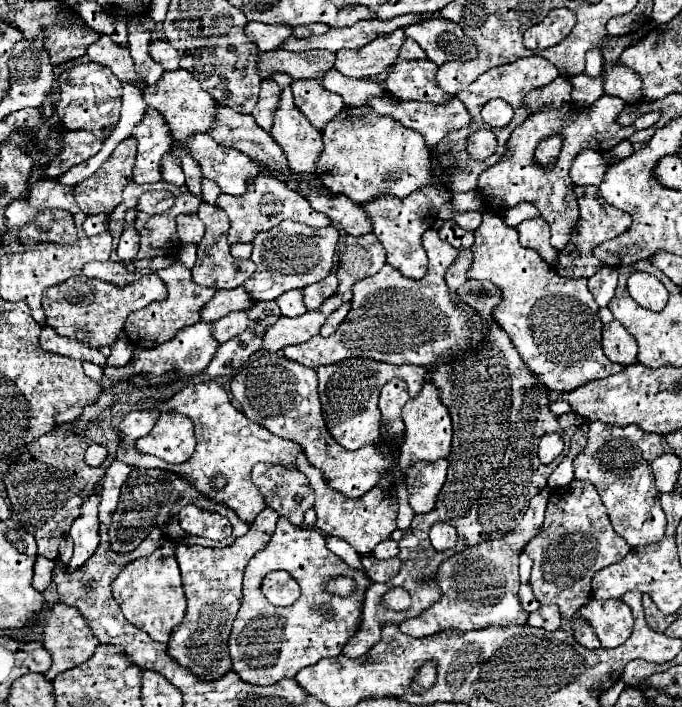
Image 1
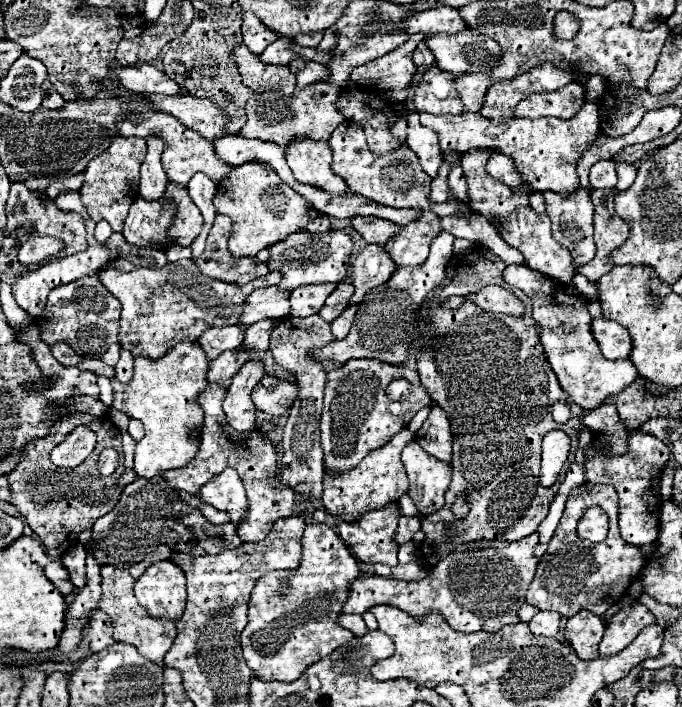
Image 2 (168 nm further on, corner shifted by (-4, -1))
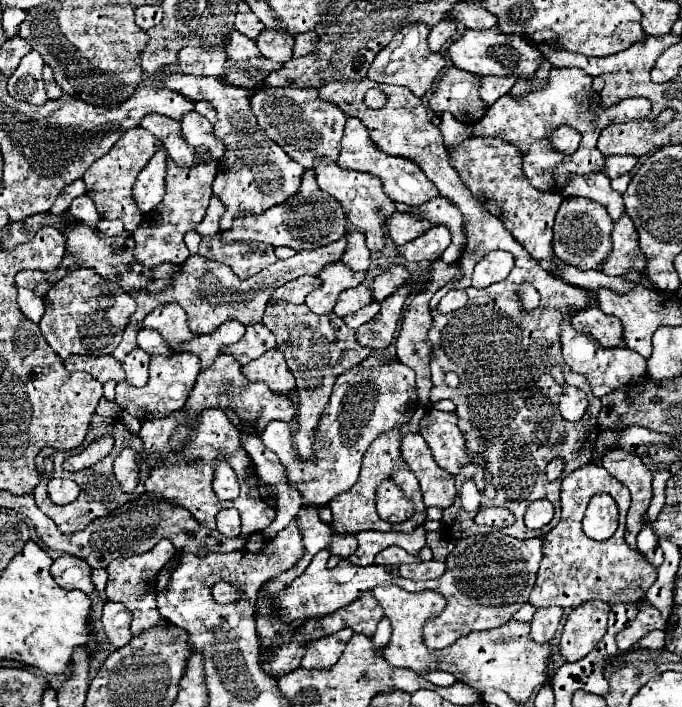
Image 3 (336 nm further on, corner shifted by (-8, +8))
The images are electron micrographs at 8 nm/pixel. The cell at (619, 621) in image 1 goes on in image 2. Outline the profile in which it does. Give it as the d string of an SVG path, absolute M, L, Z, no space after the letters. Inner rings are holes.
M634 604L632 608L624 608L624 610L616 612L604 628L604 638L600 642L600 656L608 658L612 654L618 654L634 640L634 636L644 626L654 624L654 622L656 620L654 620L652 612L642 604Z

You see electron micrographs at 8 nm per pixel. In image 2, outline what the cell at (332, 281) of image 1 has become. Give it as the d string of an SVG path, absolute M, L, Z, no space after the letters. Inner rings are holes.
M348 282L336 284L334 292L326 298L318 316L322 316L326 322L332 322L348 306L348 296L352 296L352 284L348 284Z

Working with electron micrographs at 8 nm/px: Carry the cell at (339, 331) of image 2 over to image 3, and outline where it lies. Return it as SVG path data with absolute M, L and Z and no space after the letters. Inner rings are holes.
M372 301L368 307L362 307L360 311L352 313L352 315L346 315L346 317L344 317L344 323L346 323L350 329L358 329L360 325L368 323L378 311L380 311L380 303Z

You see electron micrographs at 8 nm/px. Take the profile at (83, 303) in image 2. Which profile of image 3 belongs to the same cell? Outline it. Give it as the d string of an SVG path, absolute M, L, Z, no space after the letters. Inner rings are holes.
M84 269L70 271L60 283L52 285L44 303L46 313L38 325L62 361L70 355L110 355L136 311L136 301L122 287Z

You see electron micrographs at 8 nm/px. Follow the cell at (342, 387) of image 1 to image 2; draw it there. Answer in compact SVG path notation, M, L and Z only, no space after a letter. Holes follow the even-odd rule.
M348 360L344 366L326 374L324 410L320 420L324 464L328 470L350 470L370 450L384 446L396 432L408 426L412 416L430 406L432 398L420 384L418 372L408 366L392 366L380 360ZM394 378L408 378L412 382L412 394L406 400L390 402L386 398L386 386Z

